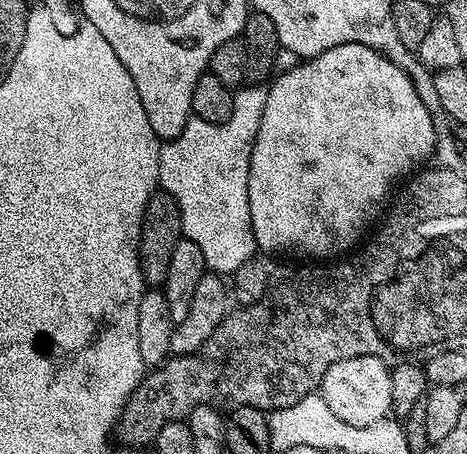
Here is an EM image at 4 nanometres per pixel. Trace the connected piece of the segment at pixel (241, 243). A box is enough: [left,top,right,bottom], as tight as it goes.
[159,84,266,276]

